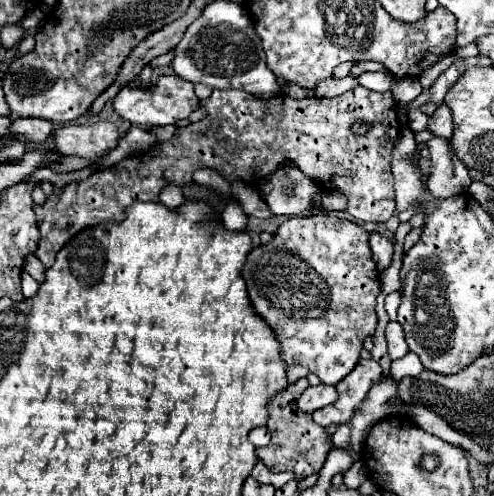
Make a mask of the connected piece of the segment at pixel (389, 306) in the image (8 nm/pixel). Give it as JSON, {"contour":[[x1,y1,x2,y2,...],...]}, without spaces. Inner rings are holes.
{"contour":[[395,291,395,293,389,293,387,297,385,297,385,309,387,309,387,313,389,313,389,317,391,319,397,319,397,309,399,309,399,293]]}

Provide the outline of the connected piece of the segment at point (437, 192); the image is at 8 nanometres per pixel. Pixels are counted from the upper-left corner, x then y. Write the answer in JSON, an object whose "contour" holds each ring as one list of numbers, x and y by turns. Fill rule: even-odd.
{"contour":[[435,137,427,141,431,151,431,173,427,179,427,187,435,197,449,197,457,191,467,191,471,177,467,173,465,163,455,155,451,139]]}

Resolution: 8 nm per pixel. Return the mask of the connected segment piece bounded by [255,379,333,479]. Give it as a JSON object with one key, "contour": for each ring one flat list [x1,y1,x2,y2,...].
{"contour":[[299,379,295,383,289,383,283,391,279,391,277,395,273,395,269,399,267,429,271,431,271,443,267,447,257,447,255,453,267,465,267,469,273,473,291,471,291,473,295,473,295,477,301,477,301,479,315,475,321,469,325,455,333,447,331,435,327,433,327,429,317,425,313,421,311,413,303,413,297,407,297,397,301,395,303,389,307,389,307,385,309,385,307,379]]}

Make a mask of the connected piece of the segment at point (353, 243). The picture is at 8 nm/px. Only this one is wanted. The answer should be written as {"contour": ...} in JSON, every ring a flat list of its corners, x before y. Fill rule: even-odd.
{"contour":[[291,217,267,245,247,255,243,267,251,303,281,339,285,363,307,367,327,385,337,385,353,371,365,337,377,327,375,299,381,285,367,237,365,229,347,219]]}

